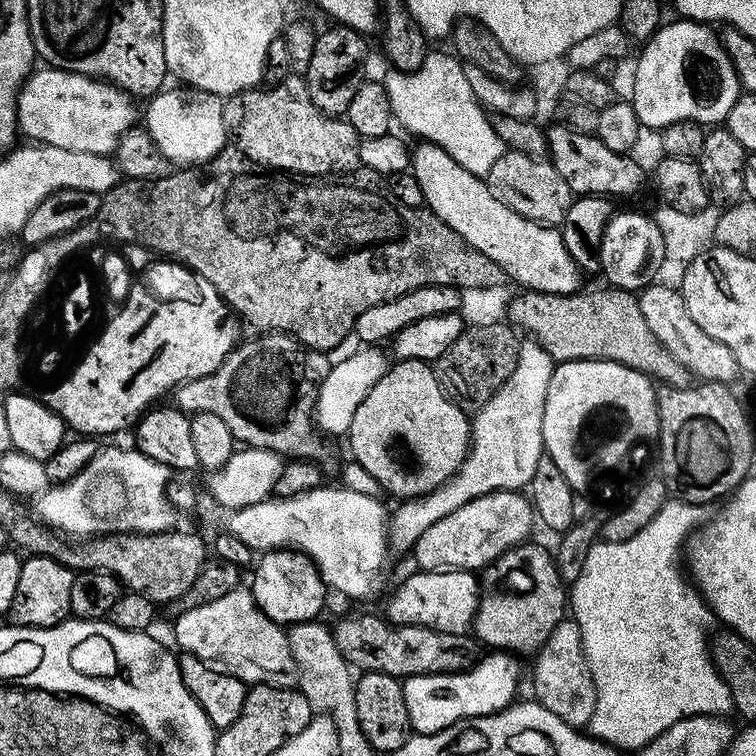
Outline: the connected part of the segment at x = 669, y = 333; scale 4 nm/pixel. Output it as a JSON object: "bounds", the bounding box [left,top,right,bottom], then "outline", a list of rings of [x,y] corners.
{"bounds":[638,282,734,382],"outline":[[[653,282],[647,286],[648,289],[638,296],[638,303],[642,318],[646,326],[650,326],[654,338],[658,338],[658,342],[662,342],[662,346],[666,346],[666,350],[670,350],[670,354],[674,354],[674,358],[678,358],[680,365],[689,373],[697,372],[705,376],[703,379],[708,382],[727,381],[728,367],[734,364],[730,346],[706,334],[706,330],[702,330],[702,326],[690,318],[690,310],[686,310],[686,302],[679,291]]]}

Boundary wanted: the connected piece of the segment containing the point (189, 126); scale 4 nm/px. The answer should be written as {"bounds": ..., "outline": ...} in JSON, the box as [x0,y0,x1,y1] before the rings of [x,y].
{"bounds":[142,87,228,166],"outline":[[[165,87],[157,91],[149,99],[153,100],[148,104],[148,113],[145,111],[142,116],[155,151],[168,160],[177,160],[177,165],[180,166],[196,166],[199,165],[199,160],[207,162],[214,159],[228,144],[225,123],[222,120],[224,100],[198,88],[174,87],[176,88]]]}

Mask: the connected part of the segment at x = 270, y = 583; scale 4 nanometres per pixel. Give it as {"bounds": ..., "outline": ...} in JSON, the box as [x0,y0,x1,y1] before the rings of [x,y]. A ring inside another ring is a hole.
{"bounds":[250,549,329,628],"outline":[[[277,549],[276,556],[264,558],[253,567],[254,576],[250,582],[250,589],[255,604],[270,620],[283,628],[303,625],[300,618],[278,618],[278,616],[298,616],[292,606],[299,606],[300,600],[314,600],[318,598],[318,606],[324,610],[328,602],[329,588],[320,576],[316,563],[308,555],[295,549]],[[266,600],[266,606],[262,604]]]}

